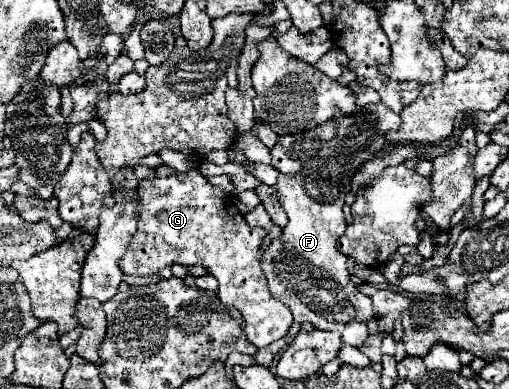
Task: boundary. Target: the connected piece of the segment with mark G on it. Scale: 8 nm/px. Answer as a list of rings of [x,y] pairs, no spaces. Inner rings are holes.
[[[167,165],[159,167],[159,177],[153,181],[141,181],[141,189],[145,195],[141,199],[141,219],[139,229],[133,235],[125,255],[119,259],[119,268],[123,275],[155,275],[161,267],[171,267],[175,263],[189,265],[203,265],[209,274],[218,281],[217,296],[225,305],[233,305],[243,313],[245,319],[245,335],[255,347],[267,347],[269,343],[285,337],[289,327],[293,325],[293,317],[289,315],[289,307],[279,299],[273,299],[265,273],[261,269],[261,239],[263,233],[259,227],[249,227],[243,215],[237,211],[235,199],[221,191],[221,187],[211,185],[199,169],[191,169],[187,173],[179,173]],[[233,235],[237,235],[237,253],[233,251]]]

